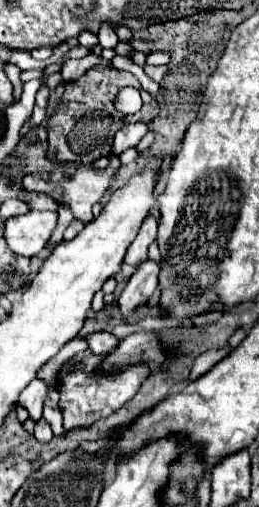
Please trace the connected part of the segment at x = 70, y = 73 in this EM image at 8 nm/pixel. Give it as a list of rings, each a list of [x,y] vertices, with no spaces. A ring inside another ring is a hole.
[[[89,52],[87,56],[83,56],[83,58],[79,58],[79,60],[67,58],[67,60],[63,60],[63,64],[61,64],[61,76],[63,76],[63,80],[71,82],[71,80],[81,78],[89,68],[93,68],[93,66],[97,65],[111,66],[111,62],[97,56],[97,54],[93,54],[93,52]]]

